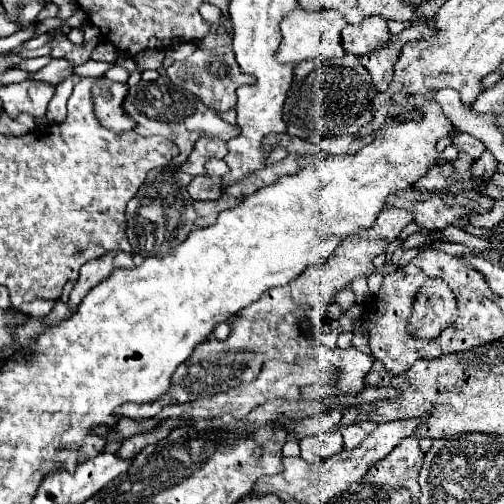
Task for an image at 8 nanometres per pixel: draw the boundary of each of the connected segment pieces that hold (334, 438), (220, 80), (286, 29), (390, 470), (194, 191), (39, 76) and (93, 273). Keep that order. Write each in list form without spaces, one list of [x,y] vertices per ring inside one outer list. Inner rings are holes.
[[[337,431],[303,437],[298,444],[300,456],[309,463],[319,463],[343,449],[343,439],[341,439],[341,433]]]
[[[231,43],[215,49],[195,49],[191,57],[185,61],[177,61],[171,67],[167,67],[167,75],[175,85],[181,85],[195,97],[199,97],[205,105],[215,109],[217,113],[225,113],[229,109],[235,109],[237,95],[235,89],[249,83],[249,77],[241,73],[241,67],[235,61]]]
[[[301,7],[293,9],[289,17],[285,17],[281,21],[281,47],[277,51],[277,61],[281,63],[301,63],[307,59],[317,59],[317,57],[343,57],[345,51],[341,47],[341,29],[345,27],[345,19],[341,13],[337,11],[317,11],[317,13],[309,13]]]
[[[407,437],[393,449],[393,453],[389,453],[389,457],[377,461],[377,465],[369,469],[365,481],[375,487],[405,487],[411,497],[421,497],[421,489],[417,483],[421,463],[423,451],[419,449],[419,439]]]
[[[209,175],[195,177],[187,185],[187,191],[195,201],[217,201],[221,197],[221,193],[223,193],[221,179],[219,177],[209,177]]]
[[[53,59],[49,65],[45,65],[43,69],[39,69],[37,73],[33,73],[29,79],[31,81],[41,81],[41,83],[51,83],[51,85],[59,85],[61,81],[65,81],[69,75],[73,73],[73,65],[65,59]]]
[[[107,253],[101,259],[93,259],[89,263],[85,263],[81,267],[81,275],[71,291],[71,299],[69,299],[69,307],[71,311],[77,309],[81,297],[85,297],[85,293],[89,289],[93,289],[93,285],[99,285],[103,279],[107,279],[115,267],[133,267],[133,257],[125,255],[125,253]]]

